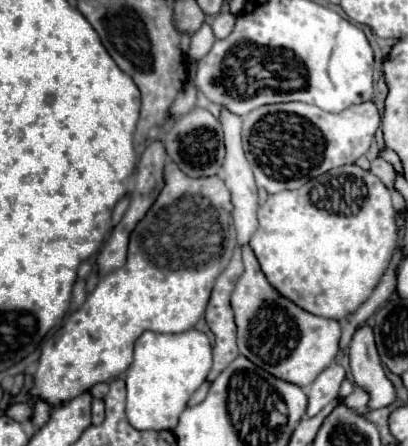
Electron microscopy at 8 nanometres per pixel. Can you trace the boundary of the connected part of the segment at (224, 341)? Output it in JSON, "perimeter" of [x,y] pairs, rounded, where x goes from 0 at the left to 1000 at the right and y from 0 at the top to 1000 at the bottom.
{"perimeter":[[[581,554],[566,576],[566,590],[527,630],[527,643],[522,643],[522,657],[517,657],[507,697],[502,697],[502,715],[517,733],[517,742],[527,747],[522,827],[507,841],[512,859],[522,859],[532,850],[532,841],[586,796],[581,765],[576,765],[571,693],[561,684],[561,666],[566,666],[566,652],[591,612],[596,612],[596,585],[591,585],[591,558]]]}

